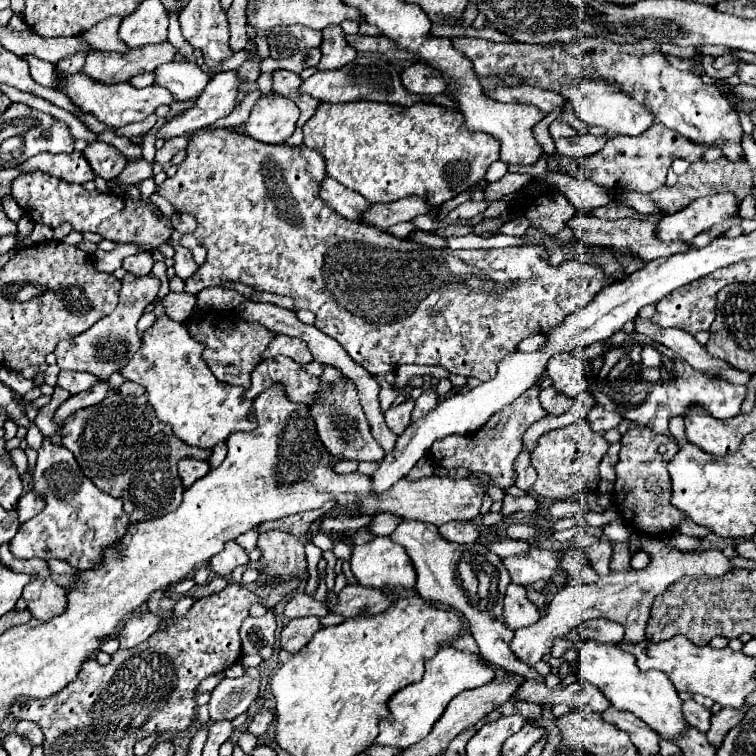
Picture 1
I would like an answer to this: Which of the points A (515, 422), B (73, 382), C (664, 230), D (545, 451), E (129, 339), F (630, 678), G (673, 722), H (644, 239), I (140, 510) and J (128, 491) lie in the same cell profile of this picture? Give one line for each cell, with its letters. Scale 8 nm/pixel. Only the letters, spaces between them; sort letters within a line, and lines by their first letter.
A
B
C
D
E
F G
H
I J

